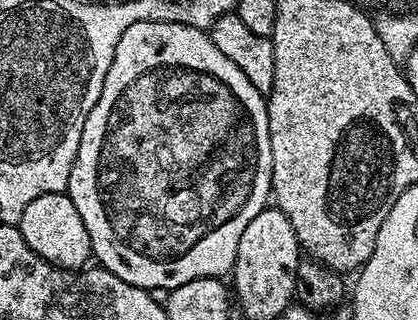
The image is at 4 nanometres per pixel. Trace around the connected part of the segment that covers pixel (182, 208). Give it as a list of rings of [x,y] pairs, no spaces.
[[[170,20],[133,24],[125,28],[117,44],[117,52],[113,52],[113,64],[109,64],[101,96],[97,96],[97,104],[93,104],[93,112],[89,112],[85,120],[66,193],[73,200],[73,208],[81,212],[81,220],[85,220],[85,232],[89,232],[94,261],[102,269],[113,272],[113,276],[125,280],[125,284],[148,292],[170,292],[181,284],[189,284],[189,280],[222,279],[223,274],[232,273],[237,244],[241,244],[241,232],[245,232],[249,220],[260,214],[272,197],[271,133],[266,97],[257,92],[257,88],[249,84],[249,76],[245,76],[245,72],[241,72],[241,68],[237,68],[237,64],[233,64],[233,60],[229,60],[221,48],[217,48],[217,44],[213,44],[210,33]]]

